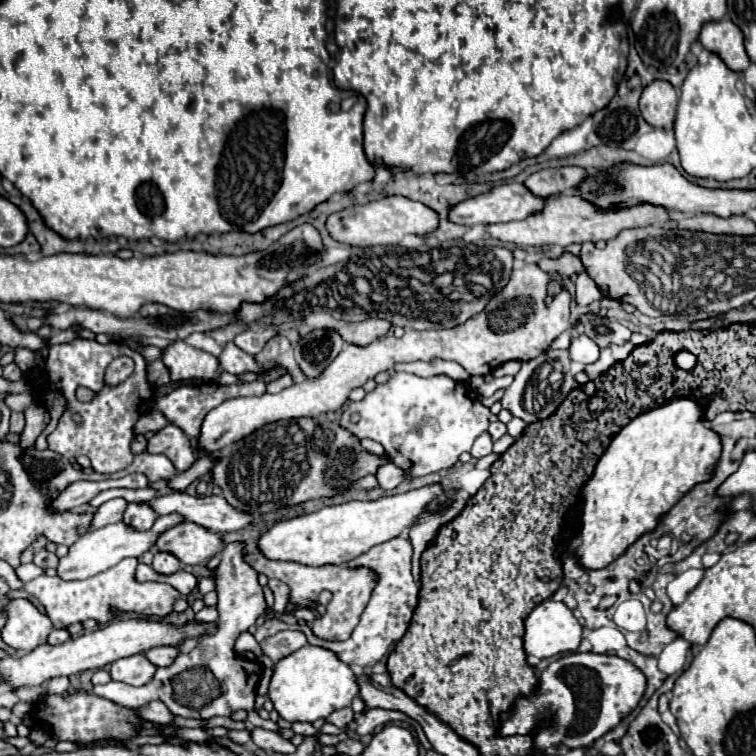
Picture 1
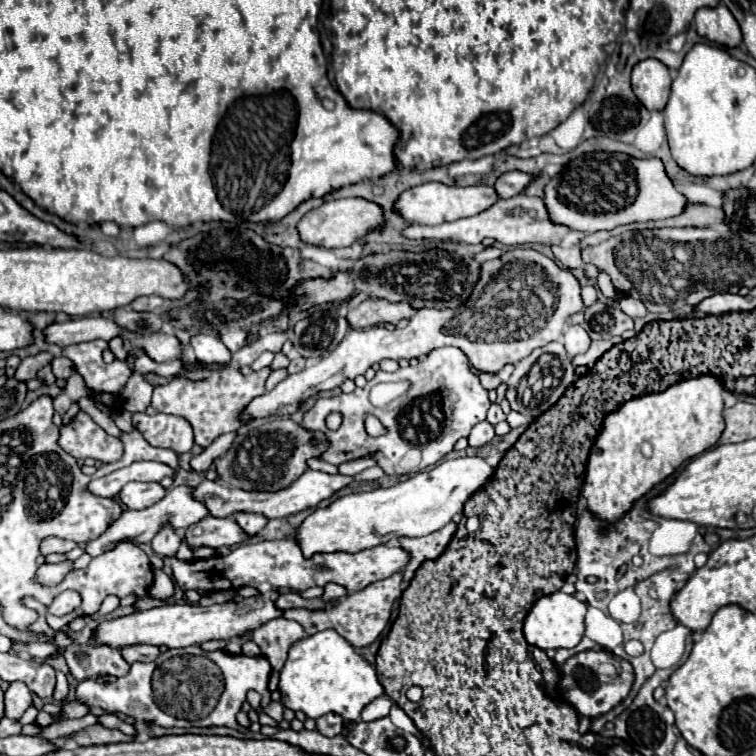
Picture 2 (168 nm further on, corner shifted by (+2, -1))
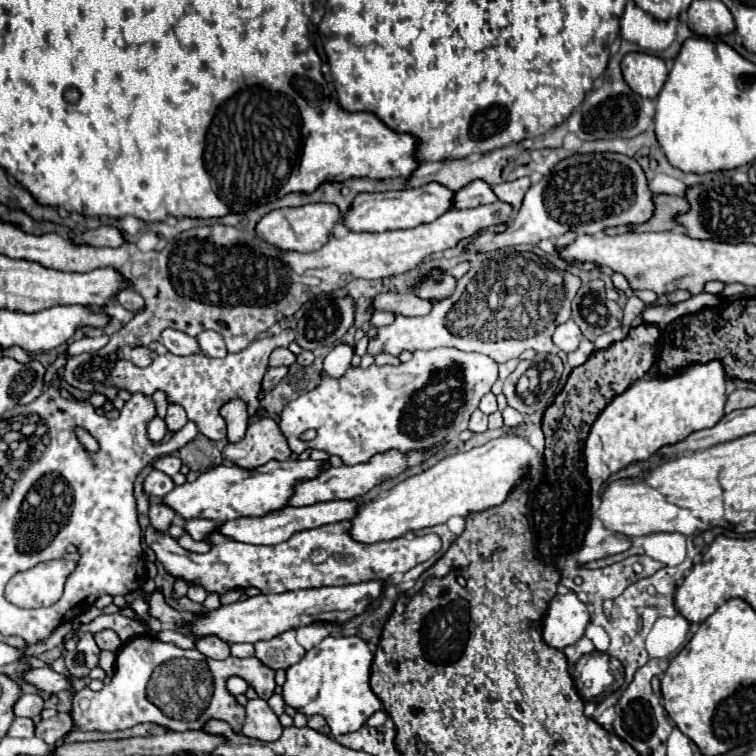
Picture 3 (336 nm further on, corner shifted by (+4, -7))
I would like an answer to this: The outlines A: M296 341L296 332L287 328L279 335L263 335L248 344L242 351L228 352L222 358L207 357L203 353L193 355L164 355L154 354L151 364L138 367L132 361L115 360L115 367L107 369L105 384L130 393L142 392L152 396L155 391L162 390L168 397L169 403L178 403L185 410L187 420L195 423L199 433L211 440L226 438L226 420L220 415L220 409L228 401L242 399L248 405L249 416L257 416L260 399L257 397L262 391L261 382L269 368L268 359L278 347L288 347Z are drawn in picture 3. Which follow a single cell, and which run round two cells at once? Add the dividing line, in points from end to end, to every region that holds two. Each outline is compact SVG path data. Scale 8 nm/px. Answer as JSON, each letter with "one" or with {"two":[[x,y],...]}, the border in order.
{"A":"one"}

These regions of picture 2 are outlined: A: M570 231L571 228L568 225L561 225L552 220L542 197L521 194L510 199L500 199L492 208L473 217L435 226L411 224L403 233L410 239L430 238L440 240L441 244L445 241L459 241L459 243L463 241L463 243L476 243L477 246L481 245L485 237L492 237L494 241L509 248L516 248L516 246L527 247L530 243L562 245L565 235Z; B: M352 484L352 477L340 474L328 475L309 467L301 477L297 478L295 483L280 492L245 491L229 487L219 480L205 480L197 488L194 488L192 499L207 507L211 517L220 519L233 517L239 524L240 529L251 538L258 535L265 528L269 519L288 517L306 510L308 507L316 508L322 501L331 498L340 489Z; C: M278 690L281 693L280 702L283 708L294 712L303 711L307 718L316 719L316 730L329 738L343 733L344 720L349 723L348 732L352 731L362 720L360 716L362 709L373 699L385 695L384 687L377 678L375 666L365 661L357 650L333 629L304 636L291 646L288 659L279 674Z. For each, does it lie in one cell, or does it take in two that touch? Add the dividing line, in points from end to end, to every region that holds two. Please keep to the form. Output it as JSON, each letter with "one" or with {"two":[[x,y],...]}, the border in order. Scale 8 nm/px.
{"A":"one","B":{"two":[[233,517],[238,512],[253,512],[263,515],[267,520]]},"C":{"two":[[316,719],[327,712],[336,712],[343,720]]}}

